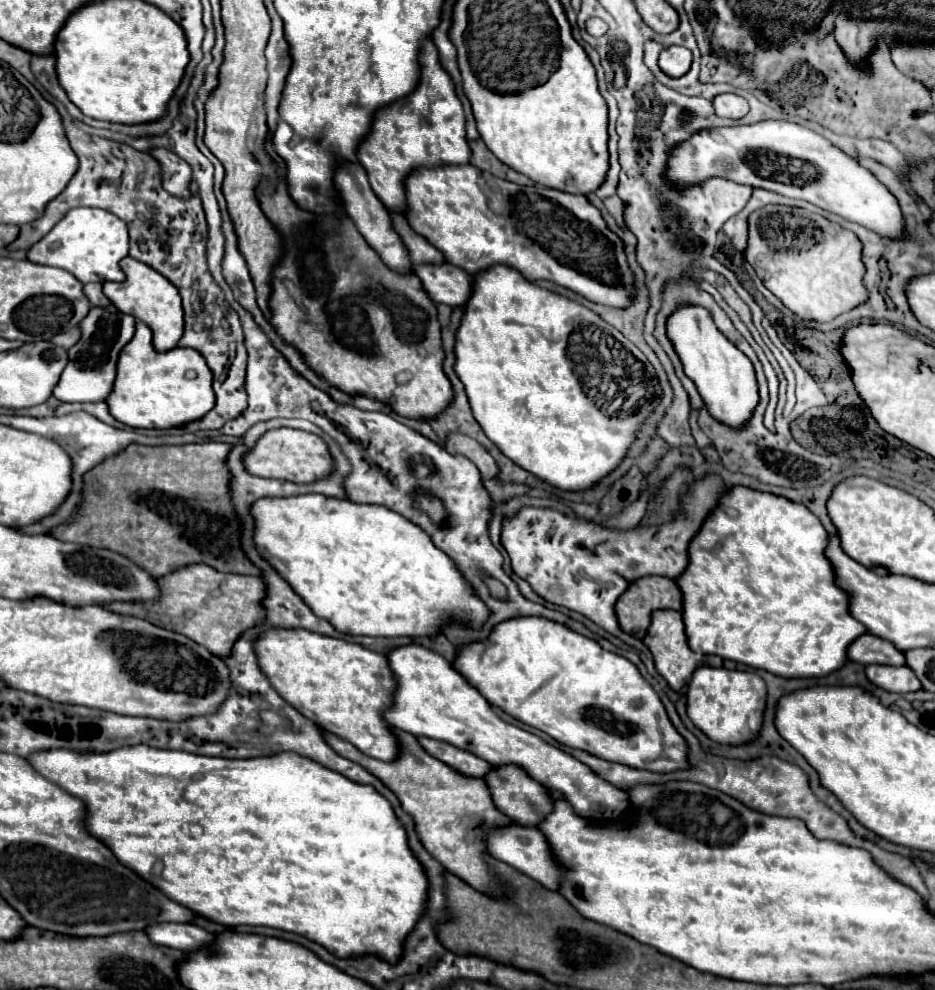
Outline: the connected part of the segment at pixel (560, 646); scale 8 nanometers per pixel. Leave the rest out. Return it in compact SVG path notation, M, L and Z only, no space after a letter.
M513 618L513 622L501 622L487 642L459 648L453 666L463 672L493 706L505 710L505 714L523 724L539 728L569 748L585 750L607 762L657 774L691 766L685 738L673 728L663 702L637 666L619 654L603 650L595 640L573 632L563 624L547 618Z

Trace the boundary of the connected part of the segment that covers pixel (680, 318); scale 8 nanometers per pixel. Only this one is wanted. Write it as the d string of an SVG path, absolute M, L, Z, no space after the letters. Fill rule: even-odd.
M679 304L677 310L667 318L665 334L677 352L687 378L691 378L713 418L727 426L741 426L759 402L755 370L749 358L739 352L713 322L707 308L697 304Z

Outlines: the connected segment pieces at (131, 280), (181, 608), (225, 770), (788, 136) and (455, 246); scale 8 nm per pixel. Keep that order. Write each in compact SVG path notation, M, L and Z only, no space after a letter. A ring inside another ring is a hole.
M127 256L119 262L121 270L125 272L125 282L105 282L103 292L105 296L125 314L135 316L137 320L145 322L153 332L153 346L159 352L171 350L177 346L179 338L183 336L183 306L177 288L161 276L157 270L149 268L147 264Z
M187 566L185 570L177 570L177 574L169 574L157 578L161 586L161 598L157 602L135 602L135 604L105 604L107 610L121 612L125 616L143 618L161 628L179 632L189 636L197 644L205 646L209 652L227 658L231 656L233 644L239 636L253 628L263 616L263 600L267 596L267 586L261 576L239 576L239 574L223 574L213 570L211 566Z
M125 746L107 754L89 754L89 758L81 758L81 754L73 754L69 750L51 750L49 754L33 754L29 758L33 768L43 774L47 780L59 784L69 794L81 798L87 806L87 830L105 842L121 864L139 872L145 880L165 892L179 904L195 910L197 914L223 924L227 928L237 926L269 926L277 930L287 930L299 936L305 936L321 946L325 946L337 958L359 958L365 954L375 954L377 958L397 964L401 958L401 950L405 946L405 938L413 932L415 924L427 910L429 898L429 878L425 866L419 862L415 852L409 846L405 826L395 816L391 804L373 788L351 782L349 778L335 774L333 770L309 760L299 754L281 752L275 756L247 758L247 760L229 760L229 758L213 758L199 756L179 750L159 750L151 746Z
M763 120L747 126L707 128L669 150L663 178L675 190L703 184L715 176L771 190L787 198L807 200L889 238L897 238L901 226L905 226L895 196L867 168L823 136L795 122Z
M463 164L463 166L435 166L435 168L421 168L421 170L413 170L407 178L405 178L405 218L409 222L409 226L421 234L427 242L431 242L439 252L443 252L445 260L463 268L465 272L469 272L471 276L477 274L479 270L485 270L489 266L495 264L507 264L517 268L521 274L525 274L525 278L529 280L553 280L559 286L571 288L579 294L583 294L587 300L597 302L597 304L605 304L605 306L615 306L615 308L623 308L631 302L631 294L633 294L633 272L629 270L629 264L625 260L625 250L623 250L623 242L621 238L617 238L607 226L605 220L601 218L601 212L585 198L585 196L575 196L575 194L567 194L561 190L553 190L553 188L543 188L543 186L519 186L501 178L491 176L489 172L483 172L479 168L475 168L473 164Z

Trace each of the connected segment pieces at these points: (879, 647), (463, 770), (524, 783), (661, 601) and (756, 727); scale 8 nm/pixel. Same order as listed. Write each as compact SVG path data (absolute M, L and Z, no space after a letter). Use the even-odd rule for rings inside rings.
M861 634L847 650L849 660L859 664L889 664L889 666L903 666L905 656L897 650L889 640L877 638L873 634Z
M419 738L419 742L437 760L445 762L447 766L453 766L453 770L457 770L459 774L465 774L469 778L485 778L493 770L493 766L489 762L485 762L483 758L477 758L475 754L469 754L461 748L449 746L447 742L429 740L429 738Z
M501 766L497 768L497 774L489 774L485 782L491 790L495 806L521 826L539 826L543 818L553 810L553 798L549 796L549 792L517 766Z
M643 576L635 580L615 604L615 614L619 626L635 636L643 638L651 624L651 612L659 608L681 610L681 590L677 588L675 580L663 576Z
M701 666L687 690L687 714L697 728L721 744L743 744L757 736L763 722L767 686L755 672Z

